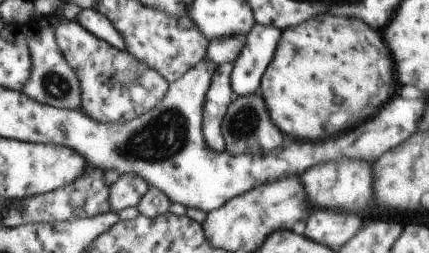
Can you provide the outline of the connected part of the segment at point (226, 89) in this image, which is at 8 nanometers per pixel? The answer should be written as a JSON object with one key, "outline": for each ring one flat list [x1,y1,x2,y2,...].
{"outline":[[233,63,216,66,217,72,214,73,214,79,210,83,210,89,204,101,202,135,204,135,206,145,216,153,225,150,222,121,226,117,228,105,236,98,236,94,231,89,232,69,234,69]]}

